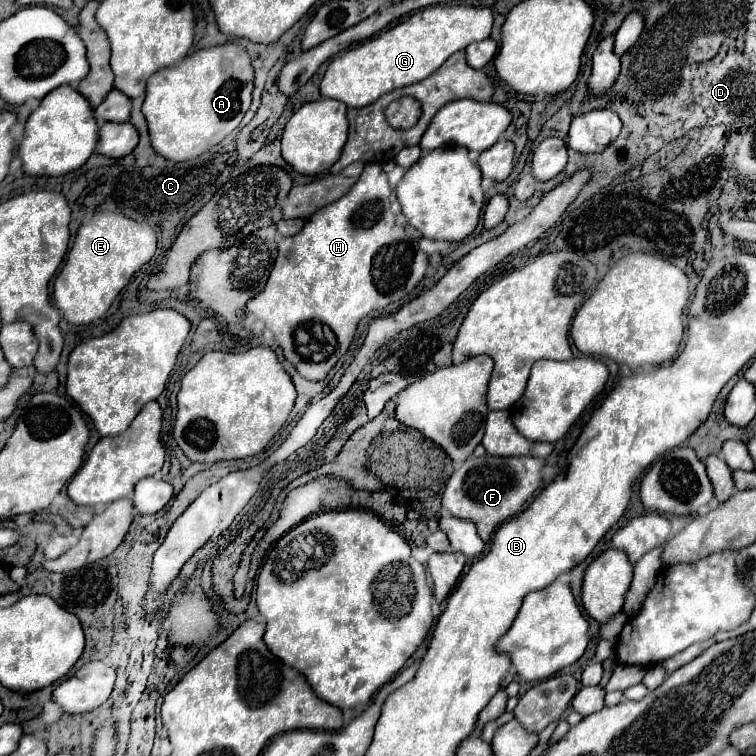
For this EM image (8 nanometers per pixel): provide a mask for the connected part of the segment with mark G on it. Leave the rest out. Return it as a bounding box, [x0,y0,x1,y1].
[321,5,493,107]

